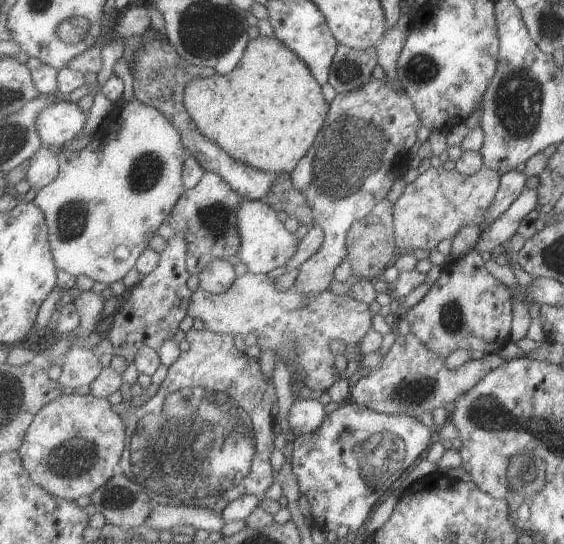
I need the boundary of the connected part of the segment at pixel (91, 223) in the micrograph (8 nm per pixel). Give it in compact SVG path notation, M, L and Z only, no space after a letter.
M133 98L126 105L116 106L111 110L94 131L95 137L91 142L80 151L67 150L66 146L60 149L61 169L58 179L54 183L47 185L40 191L37 191L37 197L33 202L43 209L50 228L50 243L54 257L59 270L63 270L73 276L86 275L97 282L113 284L117 280L125 278L131 268L136 268L139 257L147 250L147 246L151 244L153 236L155 236L158 228L166 222L168 216L177 206L178 200L185 194L184 185L184 164L189 155L186 145L183 142L182 132L164 115L159 109L143 104L139 99Z

